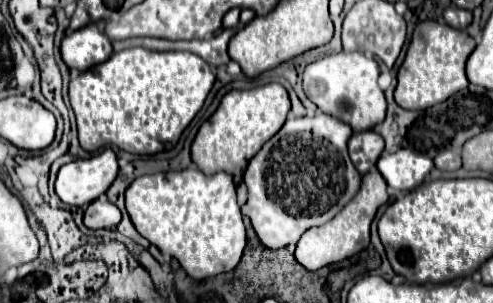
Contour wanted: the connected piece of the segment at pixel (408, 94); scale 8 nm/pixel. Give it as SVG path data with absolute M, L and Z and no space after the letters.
M435 20L421 22L413 32L405 62L397 74L399 82L395 88L395 102L405 110L421 110L445 102L451 94L467 88L469 80L465 76L465 62L473 50L475 40L467 32L455 30Z

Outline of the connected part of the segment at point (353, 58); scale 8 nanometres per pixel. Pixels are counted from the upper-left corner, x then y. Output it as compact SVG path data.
M339 52L315 60L303 72L303 90L311 102L319 106L325 114L331 114L347 122L353 132L363 132L383 122L385 118L385 94L377 84L379 64L373 56L363 52Z

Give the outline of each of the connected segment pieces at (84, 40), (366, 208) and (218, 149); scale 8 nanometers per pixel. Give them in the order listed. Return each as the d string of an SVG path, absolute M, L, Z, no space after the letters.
M87 24L67 34L61 42L61 56L65 64L77 70L89 70L91 66L105 62L111 54L111 40L99 32L95 24Z
M373 166L365 176L363 176L363 182L361 182L361 188L359 192L355 194L355 198L333 218L329 220L327 224L319 226L319 228L309 228L301 240L297 242L297 248L295 248L295 258L301 266L305 266L307 270L319 270L327 264L333 264L333 262L341 262L353 254L359 254L363 248L369 246L369 226L379 210L381 204L385 204L389 200L389 194L387 194L387 182L385 178L381 176L381 172Z
M265 84L251 90L231 90L223 96L215 114L201 124L193 146L191 156L197 168L203 174L227 172L233 176L241 176L247 168L247 162L261 150L261 146L271 140L279 128L285 124L285 118L291 110L287 90L277 84Z

